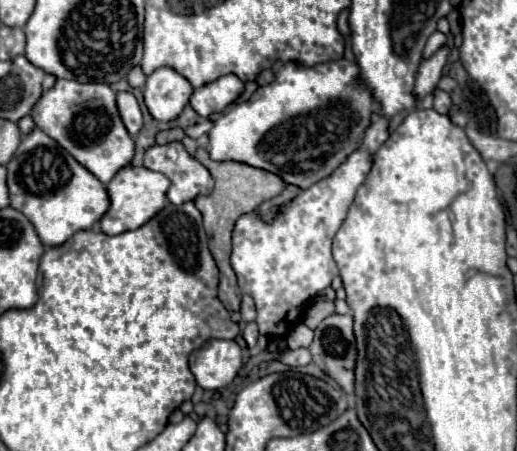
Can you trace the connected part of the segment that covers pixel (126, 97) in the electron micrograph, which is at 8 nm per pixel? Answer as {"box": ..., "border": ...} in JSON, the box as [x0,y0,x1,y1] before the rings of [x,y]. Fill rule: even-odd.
{"box":[117,93,143,137],"border":[[[117,93],[117,107],[127,131],[135,137],[143,127],[143,115],[137,99],[131,93]]]}

